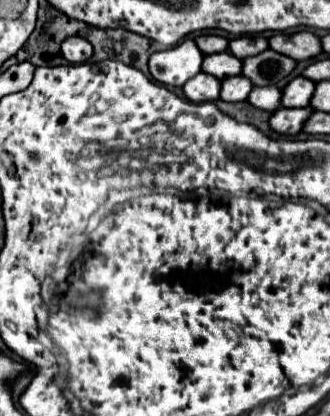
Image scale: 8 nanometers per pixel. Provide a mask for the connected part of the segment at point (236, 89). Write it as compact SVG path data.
M235 75L223 79L221 85L221 99L223 101L245 101L253 89L253 83L247 77Z

